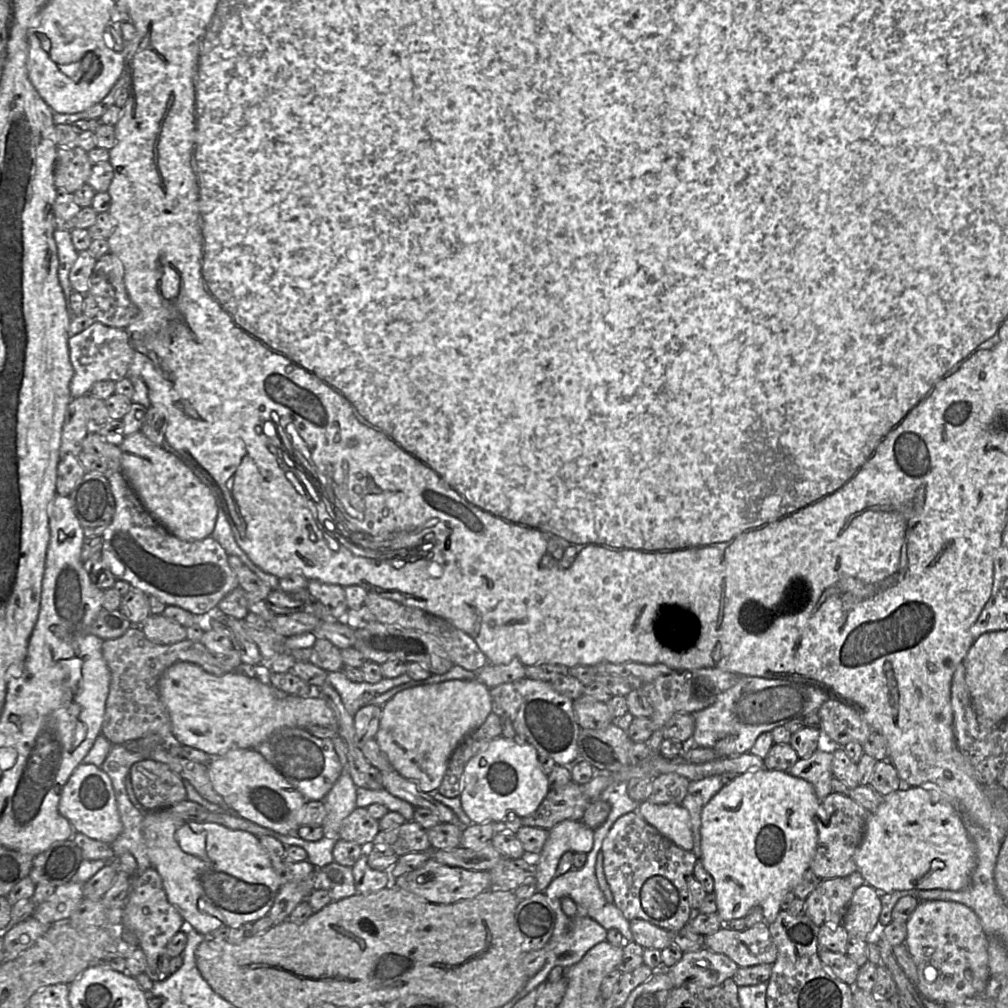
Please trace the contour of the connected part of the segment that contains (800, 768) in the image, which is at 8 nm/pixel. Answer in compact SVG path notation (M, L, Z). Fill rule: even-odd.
M817 749L807 758L798 758L787 772L809 782L813 786L817 798L822 801L832 792L832 757L832 753Z

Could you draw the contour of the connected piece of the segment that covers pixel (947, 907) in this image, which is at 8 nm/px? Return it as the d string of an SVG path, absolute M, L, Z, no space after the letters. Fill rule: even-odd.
M920 901L906 926L905 944L917 967L916 987L924 999L944 1005L984 994L991 978L989 937L972 909L954 901Z

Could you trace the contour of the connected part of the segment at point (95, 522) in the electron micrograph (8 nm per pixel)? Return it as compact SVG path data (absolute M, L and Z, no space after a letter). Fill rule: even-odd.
M86 472L68 497L84 536L102 538L116 505L107 477L99 472Z

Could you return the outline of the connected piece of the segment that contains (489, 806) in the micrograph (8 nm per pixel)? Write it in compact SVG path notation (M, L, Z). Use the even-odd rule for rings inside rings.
M503 736L491 740L482 750L466 764L462 774L462 792L460 794L462 808L475 824L501 822L511 817L526 817L533 814L550 788L547 775L538 759L534 746L519 740L517 737L508 739Z

